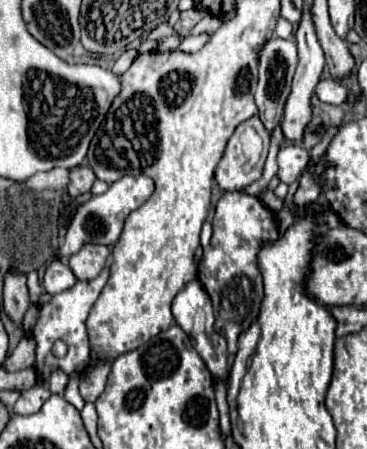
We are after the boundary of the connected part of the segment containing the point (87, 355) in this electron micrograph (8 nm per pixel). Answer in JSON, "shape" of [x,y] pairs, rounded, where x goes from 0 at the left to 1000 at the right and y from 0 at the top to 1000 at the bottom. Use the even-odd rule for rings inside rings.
{"shape":[[[281,595],[281,604],[259,621],[248,621],[237,630],[204,630],[193,644],[161,653],[161,657],[144,657],[139,670],[112,679],[112,697],[106,697],[101,724],[90,733],[90,755],[95,755],[95,813],[90,817],[101,826],[106,853],[123,853],[144,822],[166,822],[183,835],[193,835],[193,831],[221,835],[226,822],[237,822],[259,808],[259,795],[248,791],[232,715],[237,715],[237,702],[243,702],[253,675],[264,670],[270,653],[281,648],[292,621],[297,621],[297,595]],[[155,755],[177,759],[177,768],[183,768],[183,791],[166,800],[155,791],[144,791],[144,782],[139,782],[139,773]]]}

